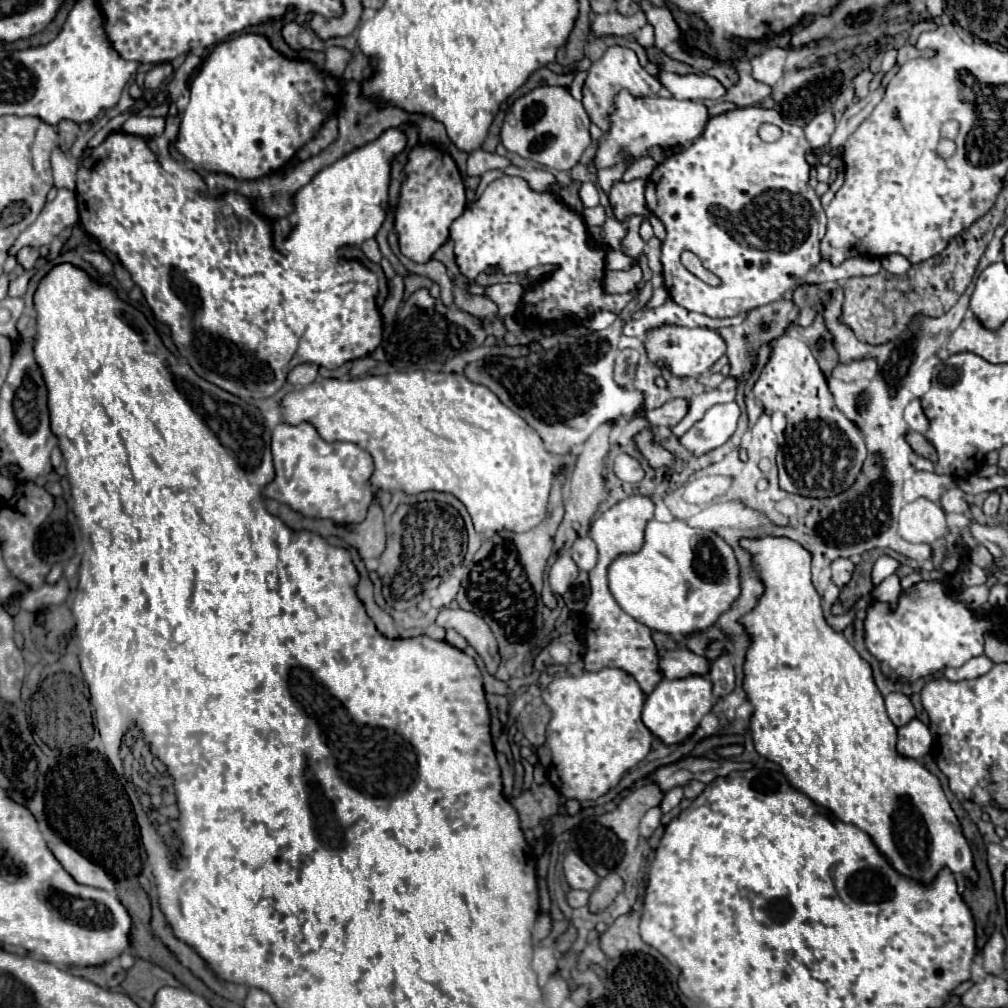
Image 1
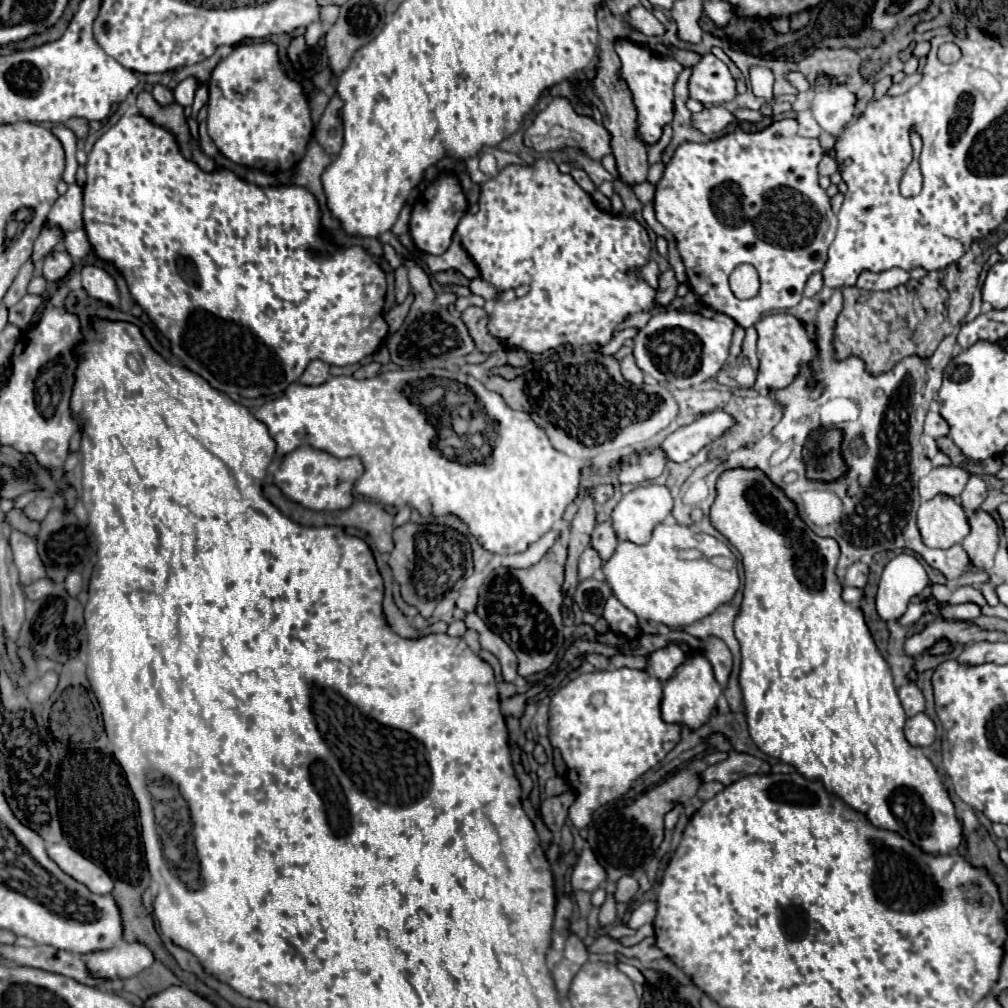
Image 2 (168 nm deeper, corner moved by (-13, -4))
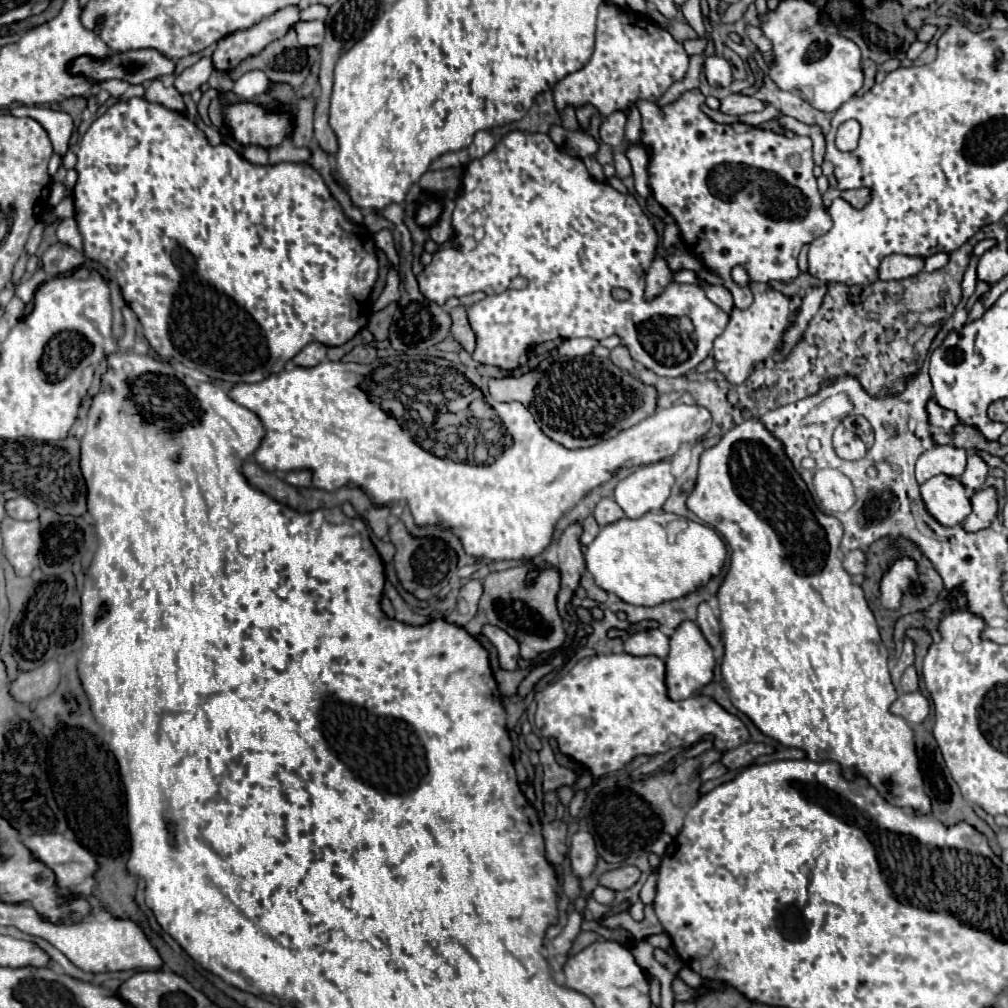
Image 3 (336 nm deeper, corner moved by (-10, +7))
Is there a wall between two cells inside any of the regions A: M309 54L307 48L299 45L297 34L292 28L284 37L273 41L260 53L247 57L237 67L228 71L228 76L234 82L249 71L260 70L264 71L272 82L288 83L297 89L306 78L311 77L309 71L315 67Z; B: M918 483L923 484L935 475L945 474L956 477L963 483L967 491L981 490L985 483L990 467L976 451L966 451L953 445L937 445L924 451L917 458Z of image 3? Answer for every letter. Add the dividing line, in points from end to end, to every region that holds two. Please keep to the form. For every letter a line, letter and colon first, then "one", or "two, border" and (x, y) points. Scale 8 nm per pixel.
A: one
B: two, border (967, 451), (964, 469), (958, 478)

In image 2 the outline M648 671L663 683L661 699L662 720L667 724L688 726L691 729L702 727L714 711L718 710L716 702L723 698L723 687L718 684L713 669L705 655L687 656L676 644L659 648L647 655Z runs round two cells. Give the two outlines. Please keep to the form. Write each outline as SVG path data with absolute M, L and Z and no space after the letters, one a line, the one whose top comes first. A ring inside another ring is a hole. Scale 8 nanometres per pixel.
M670 644L650 653L647 657L649 673L664 684L674 676L676 670L688 660L689 656L676 644Z
M694 654L679 666L674 676L663 685L661 699L662 720L667 724L688 726L691 729L702 727L714 711L718 710L716 702L723 698L723 687L718 684L713 674L713 669L705 655Z

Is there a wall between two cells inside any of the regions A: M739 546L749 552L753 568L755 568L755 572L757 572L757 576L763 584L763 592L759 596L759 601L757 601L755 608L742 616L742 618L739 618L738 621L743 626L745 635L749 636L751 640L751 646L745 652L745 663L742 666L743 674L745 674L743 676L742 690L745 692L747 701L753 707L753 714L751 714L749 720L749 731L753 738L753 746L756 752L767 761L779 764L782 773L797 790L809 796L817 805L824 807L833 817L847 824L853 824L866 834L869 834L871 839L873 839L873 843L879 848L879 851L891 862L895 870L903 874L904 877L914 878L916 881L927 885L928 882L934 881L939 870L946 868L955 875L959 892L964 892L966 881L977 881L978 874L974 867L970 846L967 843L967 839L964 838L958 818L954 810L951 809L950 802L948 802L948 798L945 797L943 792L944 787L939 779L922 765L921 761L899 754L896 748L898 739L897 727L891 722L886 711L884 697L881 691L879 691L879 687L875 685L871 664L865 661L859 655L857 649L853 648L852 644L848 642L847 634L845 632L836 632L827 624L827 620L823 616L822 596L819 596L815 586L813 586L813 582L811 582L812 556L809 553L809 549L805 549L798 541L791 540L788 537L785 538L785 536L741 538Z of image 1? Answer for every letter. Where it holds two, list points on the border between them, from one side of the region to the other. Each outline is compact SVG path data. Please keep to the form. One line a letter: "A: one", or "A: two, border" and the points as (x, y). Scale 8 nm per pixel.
A: one

